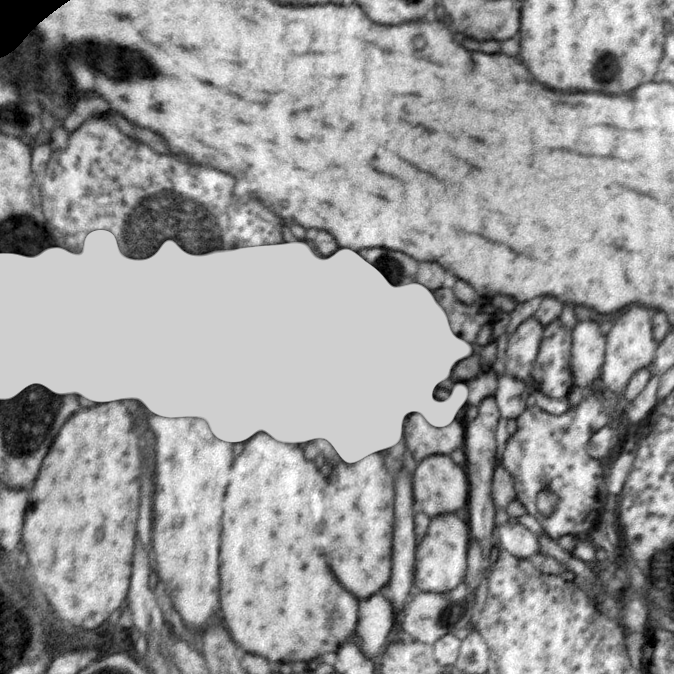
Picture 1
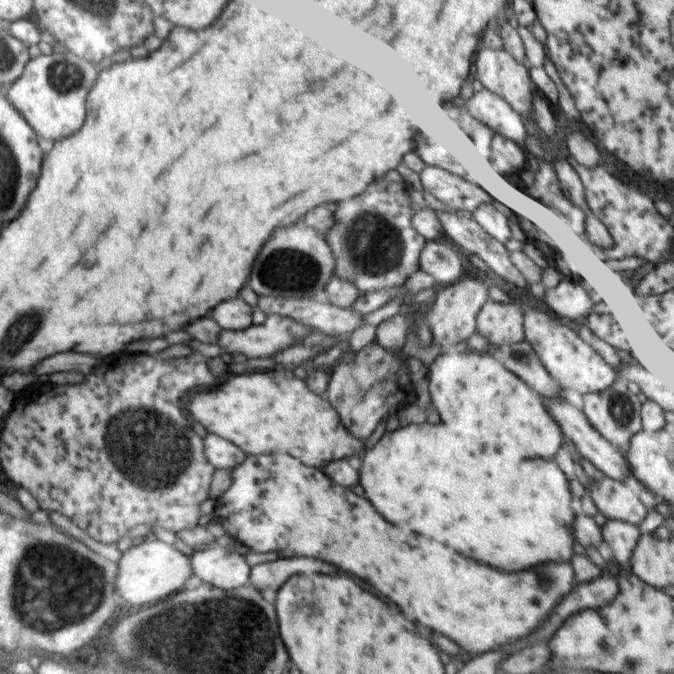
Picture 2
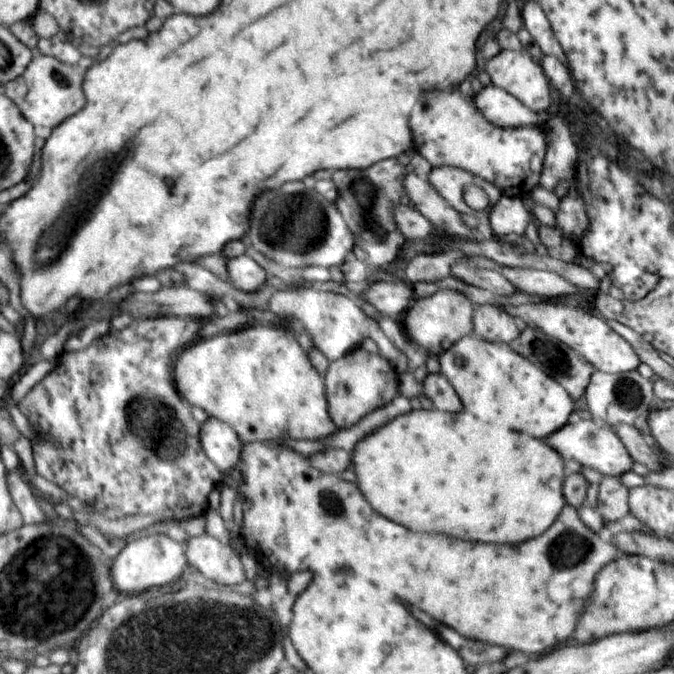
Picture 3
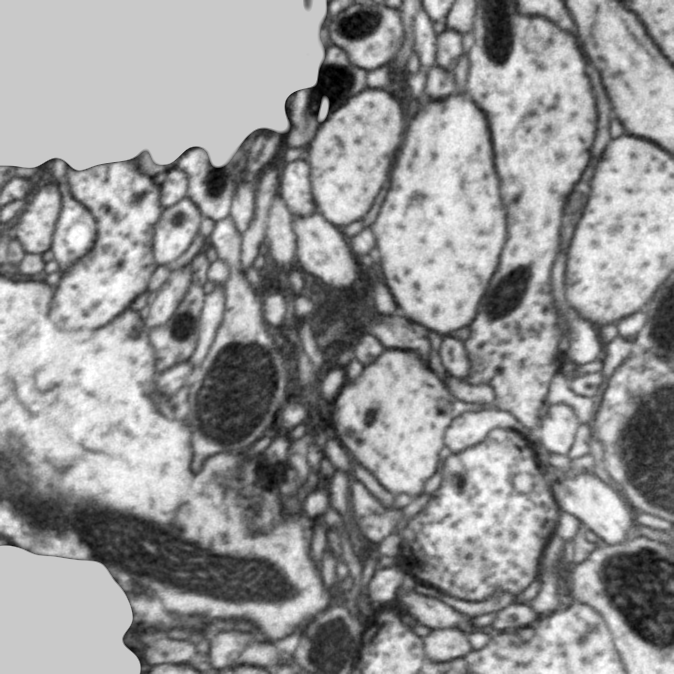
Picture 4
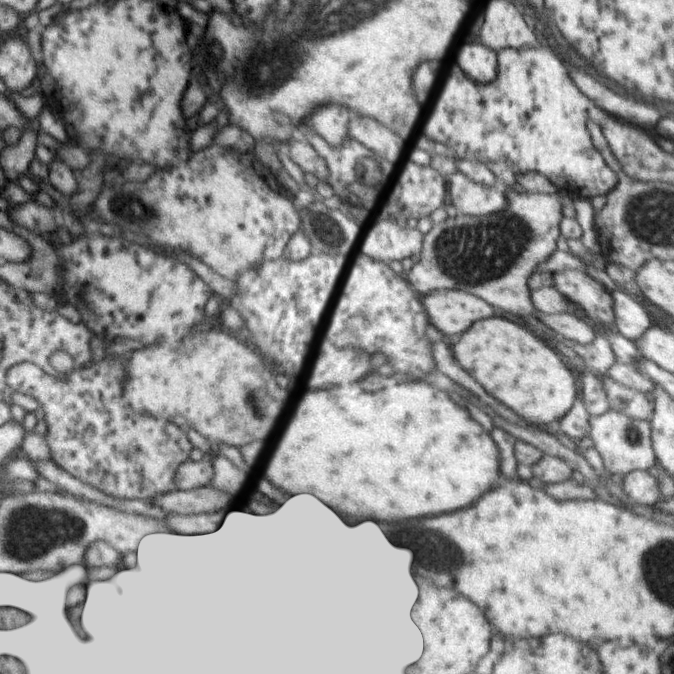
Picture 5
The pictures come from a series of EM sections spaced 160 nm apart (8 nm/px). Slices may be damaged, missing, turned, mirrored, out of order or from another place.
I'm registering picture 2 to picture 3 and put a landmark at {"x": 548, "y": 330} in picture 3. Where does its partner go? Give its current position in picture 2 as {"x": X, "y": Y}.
{"x": 541, "y": 337}

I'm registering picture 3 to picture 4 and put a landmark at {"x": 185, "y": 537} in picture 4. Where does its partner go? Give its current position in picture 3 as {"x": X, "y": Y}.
{"x": 173, "y": 142}

